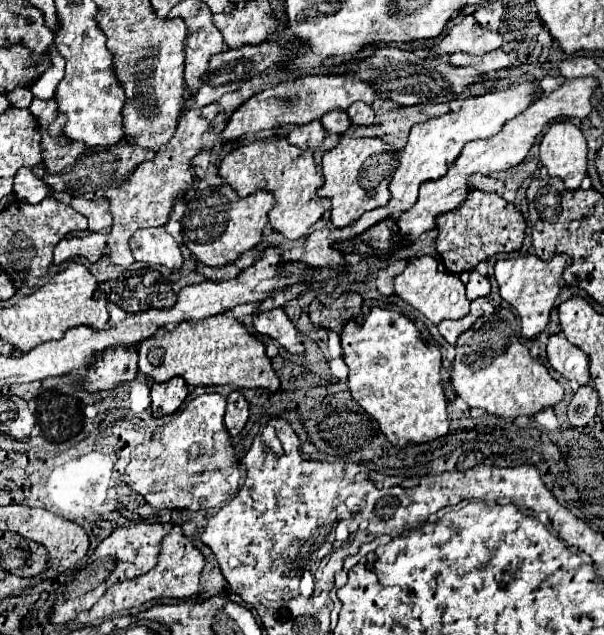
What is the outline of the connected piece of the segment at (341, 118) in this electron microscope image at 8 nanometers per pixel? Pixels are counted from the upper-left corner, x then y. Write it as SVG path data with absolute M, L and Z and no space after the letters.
M331 111L331 115L323 115L321 125L327 133L335 133L335 135L343 135L349 129L349 117L345 111Z

